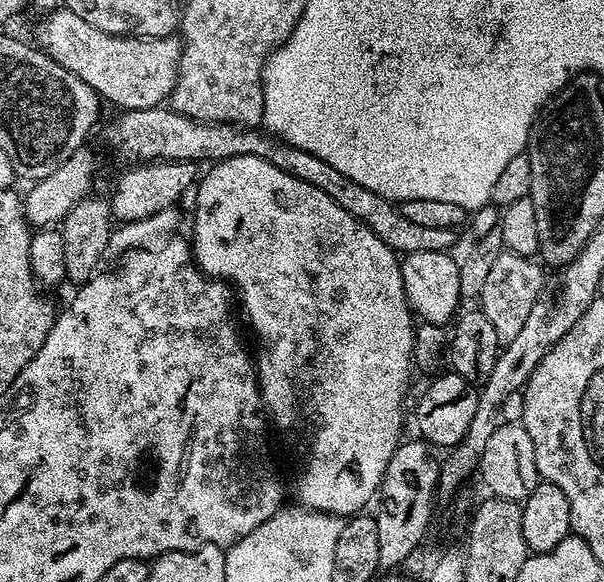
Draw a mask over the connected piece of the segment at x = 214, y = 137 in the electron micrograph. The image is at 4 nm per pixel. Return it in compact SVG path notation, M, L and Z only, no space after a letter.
M170 107L128 109L119 112L117 115L119 116L118 122L110 129L110 145L120 156L127 157L130 163L153 163L155 161L199 163L198 161L202 160L210 161L209 163L217 163L227 161L229 157L262 157L268 163L280 167L280 171L284 171L304 183L312 183L312 187L320 187L320 191L324 191L324 195L328 195L336 204L344 207L344 211L348 211L348 215L352 215L358 221L365 223L388 248L393 249L399 255L409 255L420 251L444 253L453 250L454 237L456 237L455 230L419 227L418 224L412 223L412 219L405 217L401 208L390 198L381 197L376 191L368 191L368 187L356 183L356 179L348 179L348 175L343 175L340 171L336 171L336 167L328 167L328 163L324 163L324 159L320 159L308 151L300 151L296 147L287 145L285 141L271 135L269 132L259 131L254 127L239 127L227 124L212 125L203 121L194 121L190 117L185 117L182 113L175 113L173 108Z

